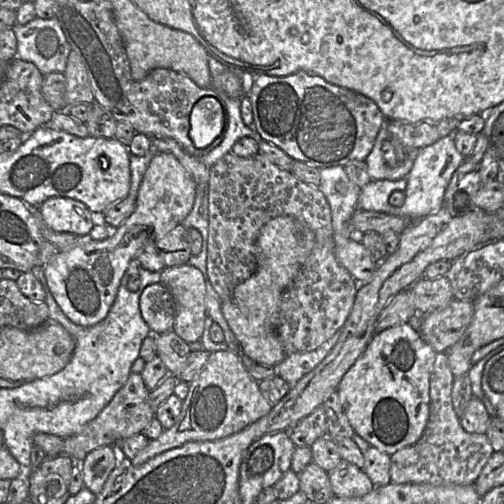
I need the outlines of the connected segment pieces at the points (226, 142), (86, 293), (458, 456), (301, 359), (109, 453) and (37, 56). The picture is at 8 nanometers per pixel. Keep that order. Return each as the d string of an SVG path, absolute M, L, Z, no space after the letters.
M225 94L219 96L226 103L226 129L223 131L222 141L207 155L197 157L208 168L230 153L236 141L246 136L256 136L253 126L245 125L242 120L241 98L232 98Z
M156 153L143 176L131 216L101 241L87 239L61 250L44 267L48 288L64 314L75 324L92 326L108 314L129 262L148 243L155 243L181 224L195 200L195 183L171 153Z
M445 353L436 354L429 385L429 417L421 437L412 445L390 455L393 483L429 485L470 485L494 453L485 433L469 433L460 424L452 404L454 376Z
M341 329L319 348L313 351L287 354L283 361L273 367L276 375L280 376L291 387L294 386L329 354L337 343L340 333Z
M102 446L88 453L80 462L84 486L95 495L99 494L120 457L116 446Z
M35 17L24 25L16 23L12 29L17 39L16 57L32 62L44 76L65 71L72 48L56 17Z

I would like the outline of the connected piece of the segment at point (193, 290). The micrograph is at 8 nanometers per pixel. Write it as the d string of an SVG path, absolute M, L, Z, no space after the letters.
M191 265L165 267L161 271L161 281L170 291L175 305L173 331L187 343L200 340L204 332L206 318L206 286L201 271Z

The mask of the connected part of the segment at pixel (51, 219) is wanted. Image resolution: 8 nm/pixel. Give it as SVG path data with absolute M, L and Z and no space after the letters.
M66 197L48 198L39 206L39 211L43 221L51 230L78 236L88 235L97 223L96 215L103 215L103 213L92 213L81 201Z

